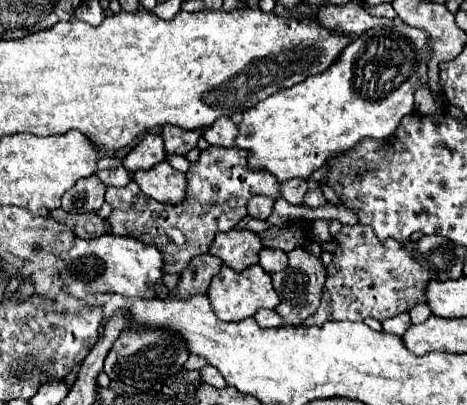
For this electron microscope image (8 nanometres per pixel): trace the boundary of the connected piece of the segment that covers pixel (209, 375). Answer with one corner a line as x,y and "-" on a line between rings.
206,365
206,367
200,371
200,375
202,375
202,383
214,385
214,387
218,387
218,389
226,387
224,377
222,377
222,375
220,375
220,371
218,371
216,367
212,367
212,365

